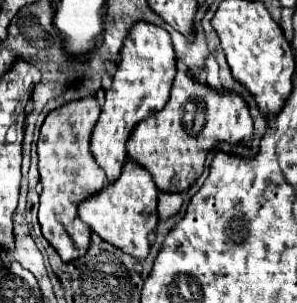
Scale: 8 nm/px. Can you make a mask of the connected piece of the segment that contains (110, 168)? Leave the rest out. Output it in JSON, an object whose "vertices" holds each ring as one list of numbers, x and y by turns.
{"vertices":[[137,21,121,47,121,59,117,73,113,77,111,89,105,91,105,105,101,109,99,121,93,129,91,151,99,163,99,167,107,173,107,181,115,181,121,173,121,165,127,157,125,143,133,131,133,127,155,111,163,109,169,101,173,77,175,77,175,51,171,45,171,35,149,21]]}

